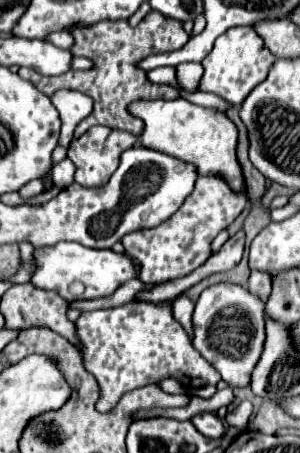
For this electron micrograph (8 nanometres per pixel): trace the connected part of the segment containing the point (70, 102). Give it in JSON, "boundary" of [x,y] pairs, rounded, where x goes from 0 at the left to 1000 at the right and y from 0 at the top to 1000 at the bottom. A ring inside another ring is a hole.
{"boundary":[[[187,201],[187,210],[173,210],[173,227],[200,249],[213,285],[213,294],[200,294],[193,320],[227,325],[253,272],[267,272],[307,245],[307,219],[267,201]]]}

